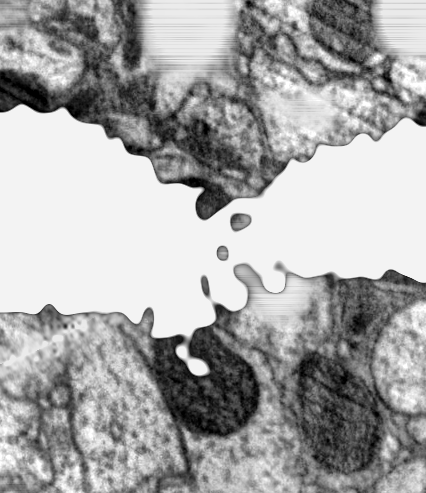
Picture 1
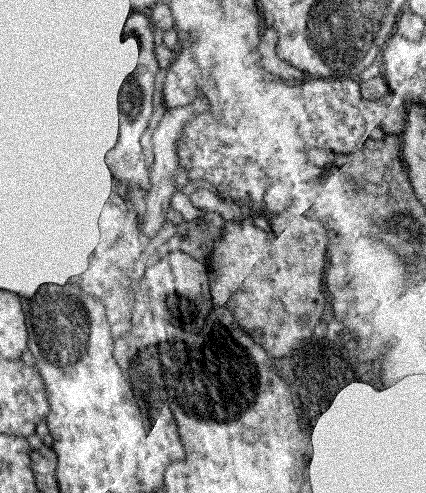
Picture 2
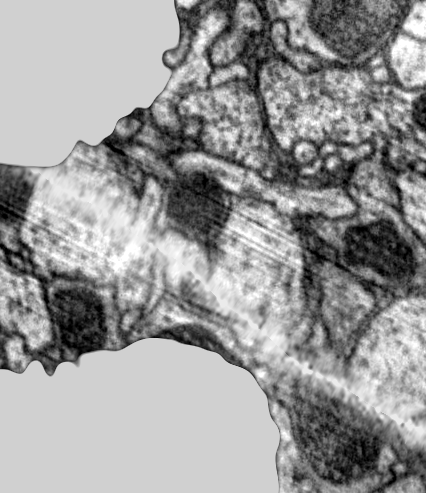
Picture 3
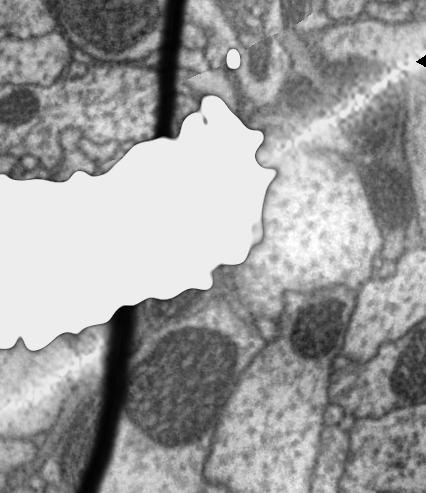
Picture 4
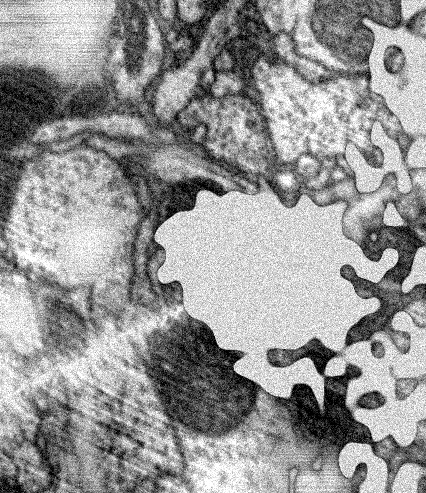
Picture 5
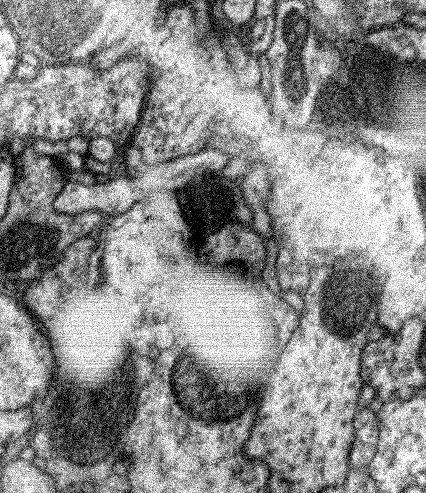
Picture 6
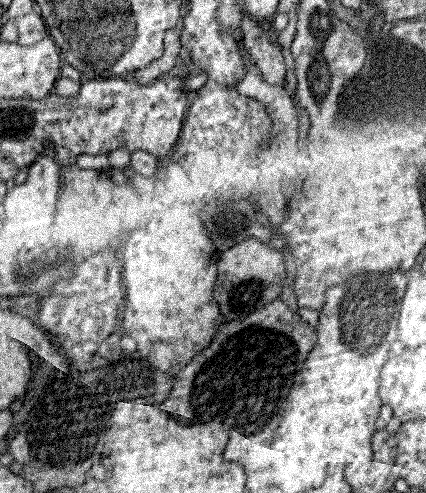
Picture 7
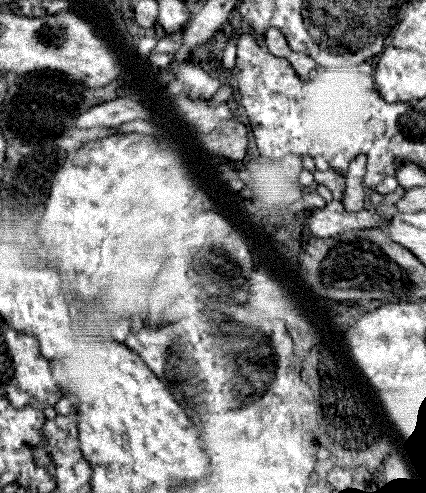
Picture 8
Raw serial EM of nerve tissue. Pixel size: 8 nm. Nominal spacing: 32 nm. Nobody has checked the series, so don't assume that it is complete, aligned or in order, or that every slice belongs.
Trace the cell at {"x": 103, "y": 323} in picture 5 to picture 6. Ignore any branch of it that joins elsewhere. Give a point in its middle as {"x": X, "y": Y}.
{"x": 294, "y": 300}

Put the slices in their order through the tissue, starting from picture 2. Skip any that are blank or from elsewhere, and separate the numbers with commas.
2, 7, 6, 3, 4, 5, 1, 8

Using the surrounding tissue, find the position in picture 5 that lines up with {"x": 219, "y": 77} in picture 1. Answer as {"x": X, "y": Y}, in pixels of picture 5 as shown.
{"x": 221, "y": 76}

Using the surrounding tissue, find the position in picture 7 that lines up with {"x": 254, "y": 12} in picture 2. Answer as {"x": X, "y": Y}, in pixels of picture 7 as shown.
{"x": 187, "y": 12}

